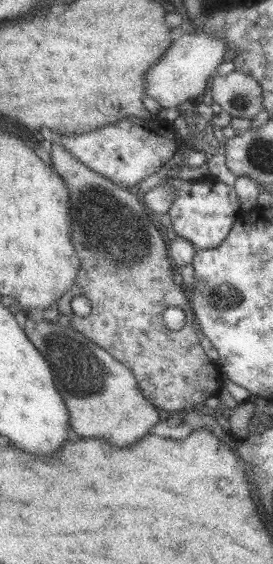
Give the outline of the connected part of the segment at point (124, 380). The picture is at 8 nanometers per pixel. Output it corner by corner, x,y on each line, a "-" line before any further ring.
29,317
25,319
23,330
29,342
49,362
53,384
59,390
69,414
69,427
80,438
99,438
115,447
129,447
151,433
155,422
167,417
141,396
131,372
123,364
91,340
83,338
83,334
73,328
61,327
57,322
35,322

